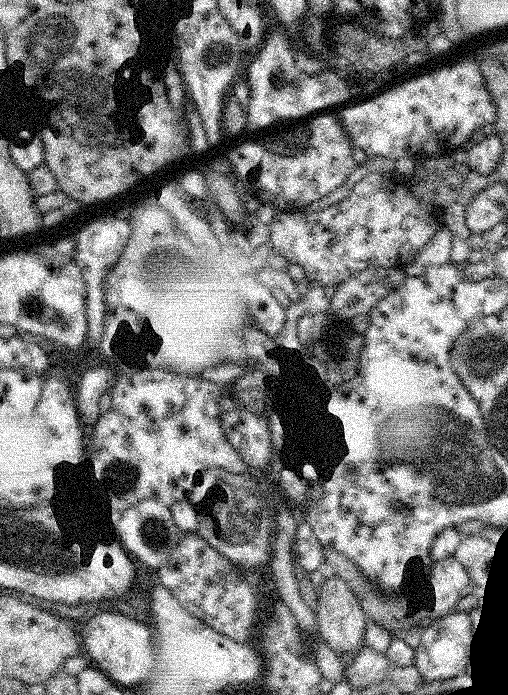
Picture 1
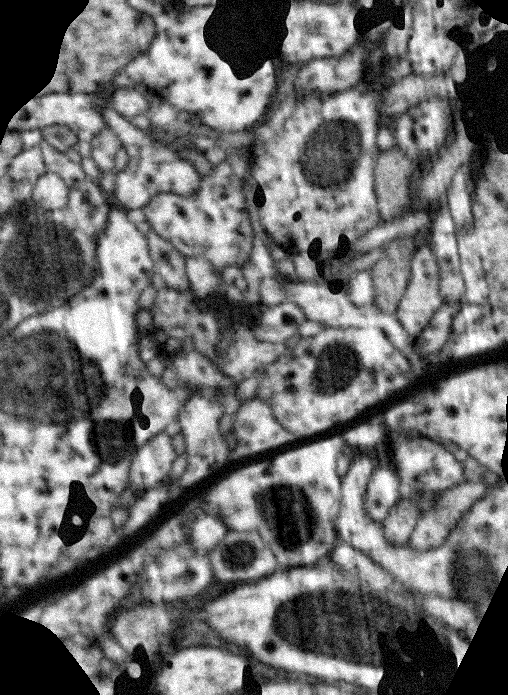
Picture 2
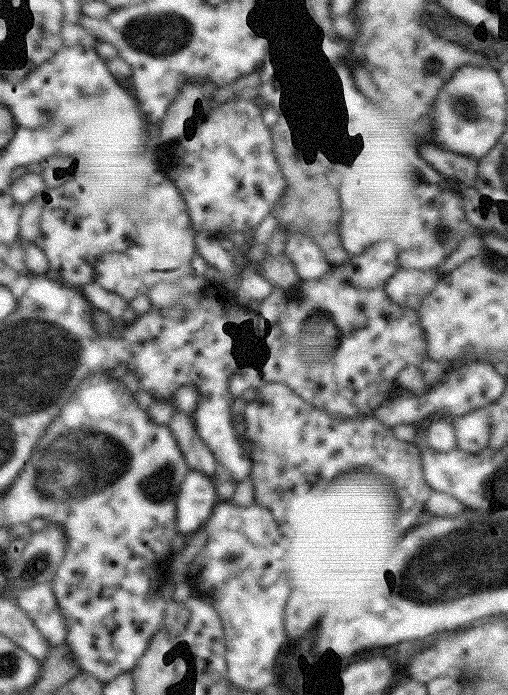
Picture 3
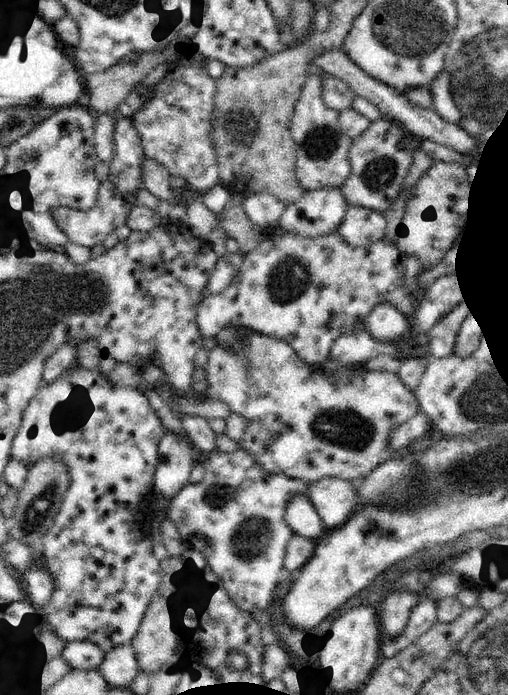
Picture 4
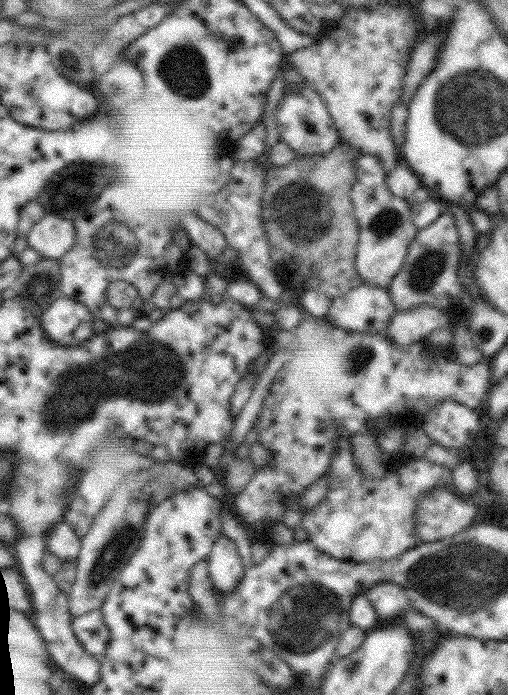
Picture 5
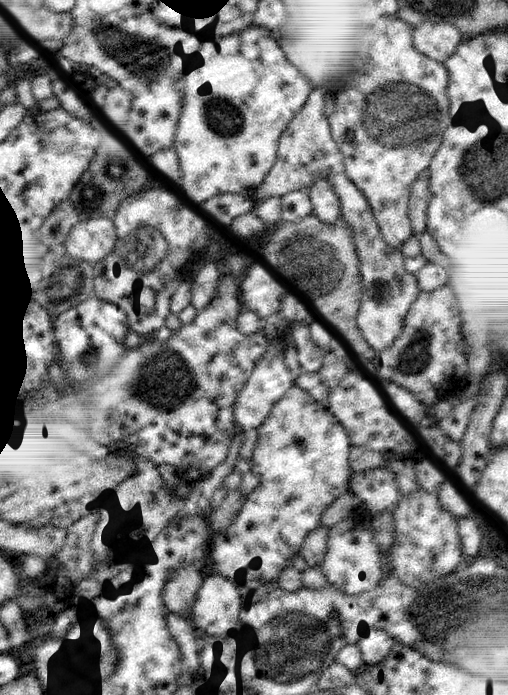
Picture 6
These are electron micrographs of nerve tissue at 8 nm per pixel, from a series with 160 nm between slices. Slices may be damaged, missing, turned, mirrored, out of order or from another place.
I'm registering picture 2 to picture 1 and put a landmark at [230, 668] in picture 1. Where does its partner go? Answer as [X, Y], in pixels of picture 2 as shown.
[116, 624]

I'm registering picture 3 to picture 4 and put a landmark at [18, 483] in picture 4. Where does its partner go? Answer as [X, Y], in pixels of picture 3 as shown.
[32, 526]

